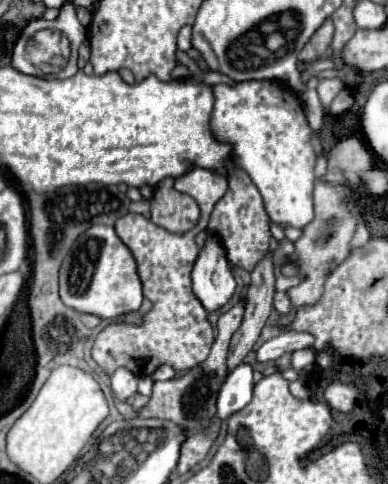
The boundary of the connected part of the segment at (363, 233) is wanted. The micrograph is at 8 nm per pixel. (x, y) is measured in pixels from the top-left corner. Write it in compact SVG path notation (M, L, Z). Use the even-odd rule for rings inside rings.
M361 223L361 225L357 227L357 233L355 233L353 241L351 241L351 251L353 251L353 249L361 249L363 245L367 245L369 239L371 239L371 233L369 233L369 229Z

